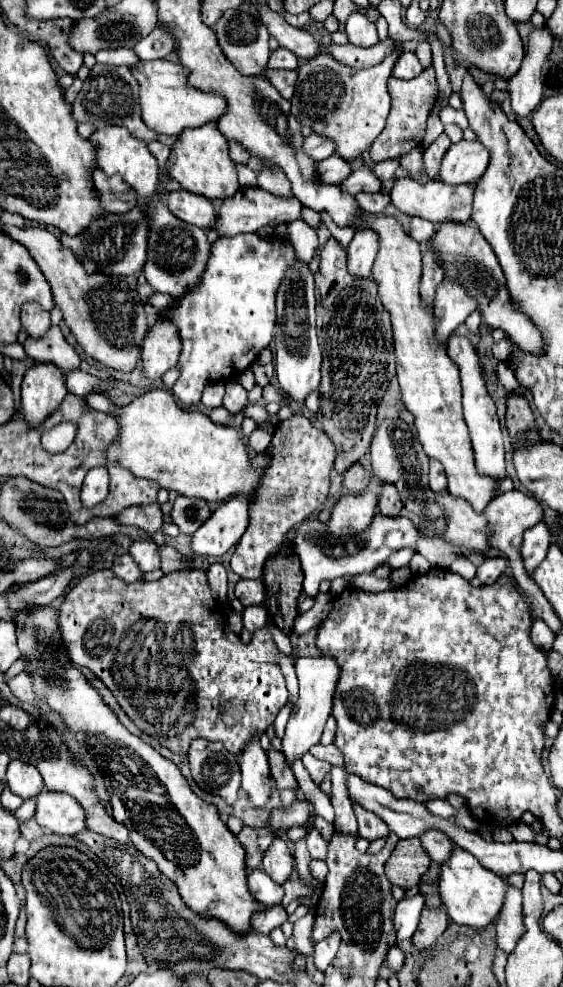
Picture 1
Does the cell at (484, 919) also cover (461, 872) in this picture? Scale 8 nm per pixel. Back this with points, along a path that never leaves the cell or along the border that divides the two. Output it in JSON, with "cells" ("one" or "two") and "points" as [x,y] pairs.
{"cells":"one","points":[[467,913]]}

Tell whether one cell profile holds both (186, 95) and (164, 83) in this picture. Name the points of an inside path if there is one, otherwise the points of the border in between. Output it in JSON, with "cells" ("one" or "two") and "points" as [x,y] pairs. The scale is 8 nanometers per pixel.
{"cells":"one","points":[[181,85]]}

